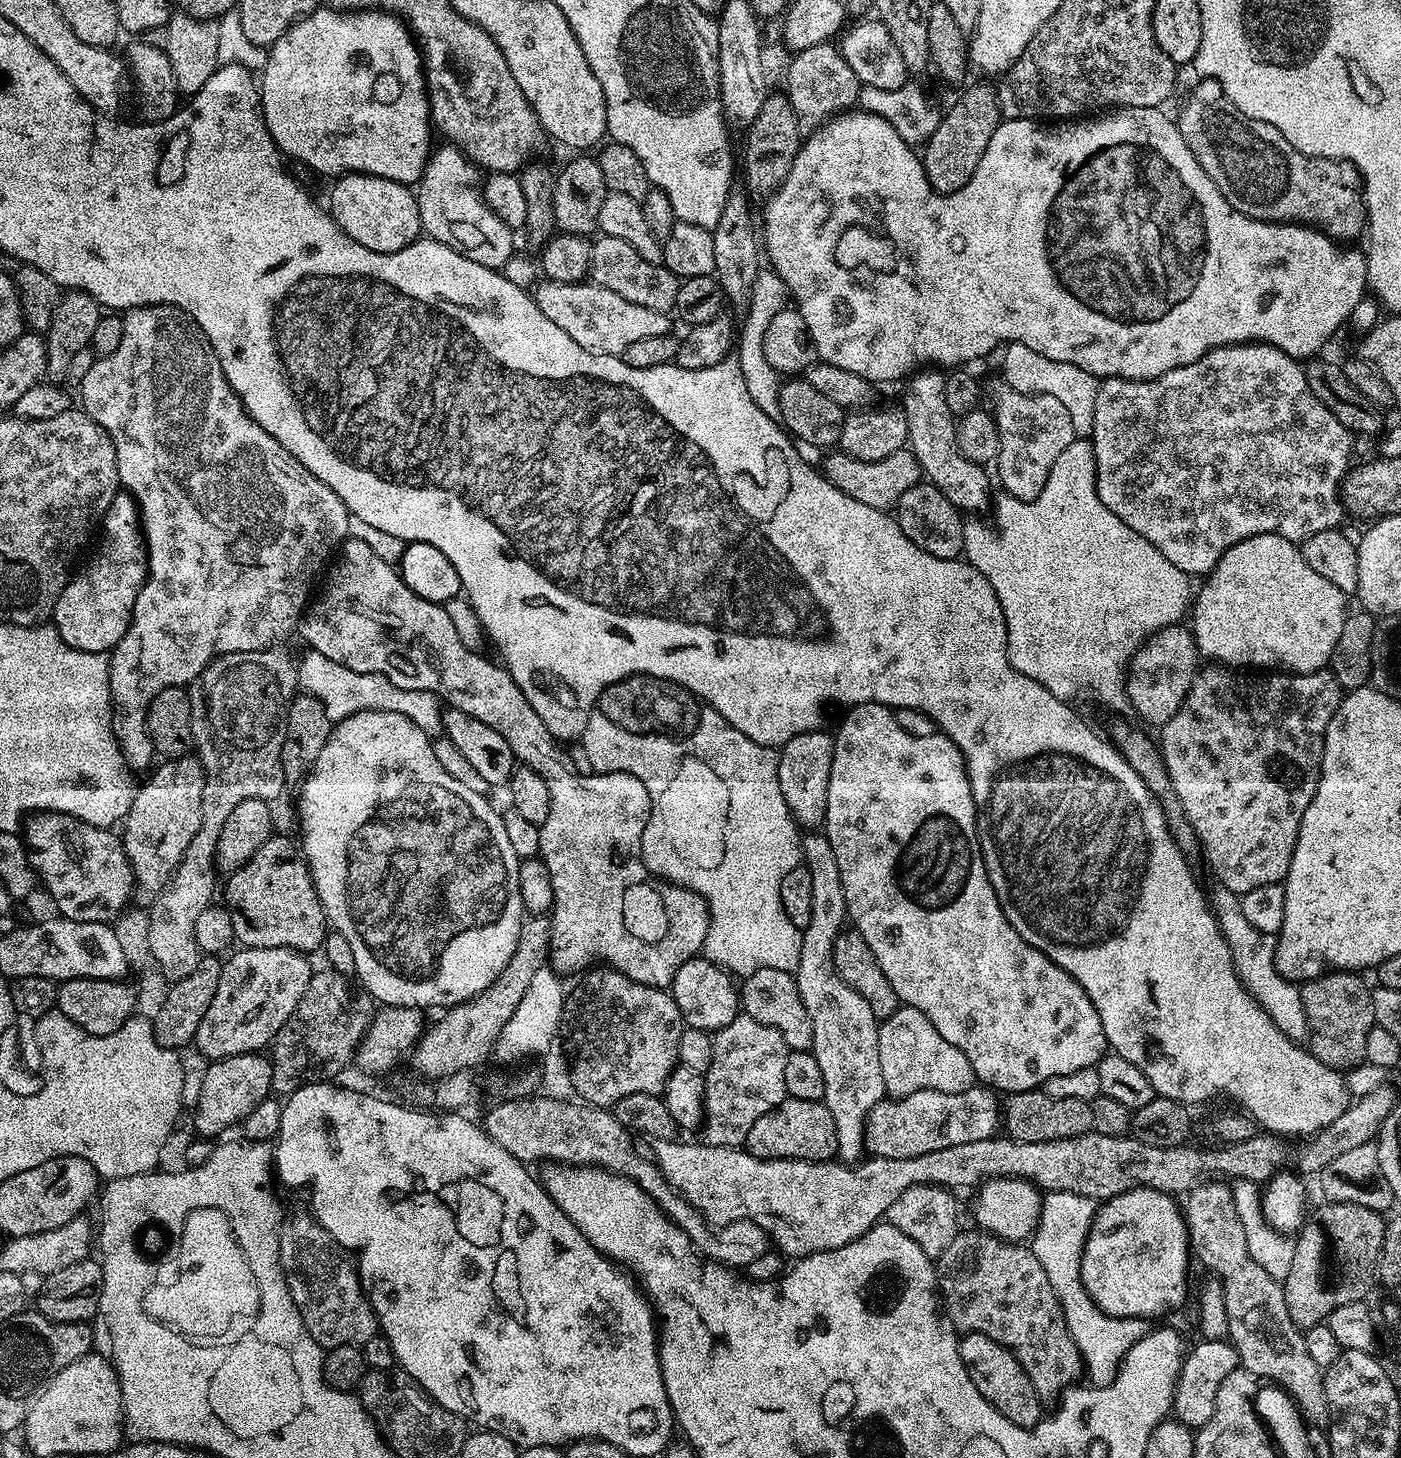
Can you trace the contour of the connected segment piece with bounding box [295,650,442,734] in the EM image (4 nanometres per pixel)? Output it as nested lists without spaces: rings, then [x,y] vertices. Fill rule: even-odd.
[[[311,650],[296,664],[295,679],[307,695],[324,707],[329,721],[339,722],[355,712],[393,712],[410,718],[423,732],[436,734],[442,728],[442,704],[431,692],[422,690],[402,690],[402,686],[394,686],[390,678],[382,674],[362,674],[342,666],[338,662],[330,662],[322,654]]]

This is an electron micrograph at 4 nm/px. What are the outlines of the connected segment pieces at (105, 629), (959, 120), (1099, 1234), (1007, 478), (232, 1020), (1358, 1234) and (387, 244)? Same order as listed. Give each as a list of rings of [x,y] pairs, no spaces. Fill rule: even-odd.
[[[120,490],[112,497],[112,504],[102,521],[102,532],[103,528],[104,537],[101,538],[92,561],[77,576],[75,573],[61,592],[56,593],[50,609],[50,617],[52,616],[53,620],[51,623],[62,638],[62,642],[66,642],[71,648],[93,654],[104,651],[107,653],[115,648],[117,642],[124,636],[132,603],[136,600],[146,575],[146,549],[140,527],[140,509],[136,507],[135,500],[127,492]]]
[[[976,84],[966,89],[960,101],[949,112],[943,113],[940,124],[922,148],[926,178],[935,192],[957,192],[970,182],[974,170],[978,170],[978,162],[982,162],[982,154],[986,154],[986,146],[990,146],[990,138],[994,138],[994,130],[998,130],[1001,122],[996,88],[988,84]]]
[[[1133,1188],[1131,1192],[1124,1192],[1121,1196],[1111,1196],[1103,1201],[1097,1209],[1096,1216],[1092,1219],[1092,1229],[1084,1247],[1078,1252],[1078,1271],[1082,1278],[1082,1286],[1086,1294],[1107,1316],[1117,1316],[1120,1320],[1147,1321],[1148,1316],[1160,1316],[1163,1312],[1172,1312],[1188,1296],[1188,1260],[1190,1261],[1190,1245],[1188,1242],[1188,1224],[1184,1221],[1184,1214],[1179,1203],[1175,1204],[1173,1197],[1167,1192],[1159,1192],[1153,1188]]]
[[[997,384],[990,405],[1000,435],[1000,453],[995,458],[994,469],[1000,475],[1000,484],[1004,487],[1001,489],[1007,495],[1019,500],[1033,500],[1042,494],[1062,450],[1066,450],[1078,434],[1074,422],[1070,422],[1070,410],[1061,408],[1058,398],[1033,396],[1030,392],[1014,390],[1009,384]]]
[[[241,947],[239,951],[233,951],[227,957],[229,960],[223,961],[214,998],[210,998],[210,1006],[206,1006],[206,1014],[196,1031],[194,1048],[202,1055],[208,1056],[209,1061],[225,1060],[227,1056],[237,1056],[243,1052],[259,1053],[267,1049],[275,1032],[290,1018],[290,1014],[294,1014],[298,1002],[309,991],[308,979],[312,976],[312,968],[308,965],[309,957],[305,953],[285,947]]]
[[[1320,1202],[1313,1212],[1311,1209],[1307,1213],[1304,1223],[1298,1229],[1296,1242],[1294,1240],[1290,1272],[1282,1281],[1286,1310],[1296,1325],[1306,1329],[1315,1324],[1323,1324],[1331,1312],[1338,1310],[1338,1306],[1353,1304],[1367,1297],[1366,1294],[1371,1290],[1372,1283],[1375,1285],[1378,1280],[1377,1272],[1382,1254],[1385,1223],[1385,1217],[1381,1213],[1366,1206],[1354,1206],[1350,1202]]]
[[[365,172],[345,174],[332,188],[330,215],[354,242],[371,252],[397,252],[421,235],[418,202],[413,189],[390,178],[378,178]]]

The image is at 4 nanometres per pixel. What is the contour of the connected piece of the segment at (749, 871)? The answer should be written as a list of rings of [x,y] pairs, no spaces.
[[[711,706],[705,707],[699,713],[694,727],[687,734],[681,735],[684,736],[681,740],[667,740],[667,735],[664,734],[637,734],[631,732],[629,728],[621,728],[619,724],[612,728],[614,723],[616,721],[610,719],[603,711],[593,711],[584,721],[584,733],[579,736],[578,744],[584,747],[584,756],[588,759],[588,764],[592,767],[589,769],[593,773],[625,772],[638,778],[646,786],[646,790],[650,794],[652,813],[642,830],[640,859],[644,861],[647,871],[653,877],[667,880],[669,884],[695,894],[706,905],[708,933],[704,939],[703,955],[736,978],[749,976],[758,970],[786,970],[793,974],[796,973],[802,958],[802,932],[790,922],[790,918],[786,918],[786,914],[782,910],[780,891],[782,890],[782,878],[786,878],[786,874],[790,874],[790,870],[794,870],[794,866],[798,866],[802,862],[800,854],[802,832],[796,821],[792,819],[790,810],[786,806],[786,798],[782,798],[782,786],[778,786],[777,749],[767,748],[746,738],[746,734],[742,734],[734,726],[730,726],[730,722],[726,722],[726,718],[722,718],[722,714],[718,714]]]

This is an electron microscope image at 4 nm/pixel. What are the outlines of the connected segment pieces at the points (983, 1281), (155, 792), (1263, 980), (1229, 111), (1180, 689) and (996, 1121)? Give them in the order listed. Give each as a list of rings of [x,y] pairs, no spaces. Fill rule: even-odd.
[[[957,1231],[954,1242],[950,1242],[950,1246],[946,1246],[944,1253],[935,1261],[943,1311],[957,1333],[981,1332],[986,1334],[986,1338],[994,1338],[994,1342],[1014,1353],[1030,1382],[1034,1382],[1034,1390],[1040,1395],[1041,1401],[1059,1401],[1065,1391],[1073,1387],[1075,1380],[1072,1379],[1084,1372],[1080,1351],[1068,1334],[1060,1297],[1054,1294],[1046,1278],[1046,1270],[1042,1270],[1042,1262],[1038,1262],[1031,1247],[1023,1243],[1008,1243],[985,1231],[973,1231]]]
[[[185,754],[165,759],[163,763],[141,788],[135,789],[122,820],[125,828],[122,843],[132,868],[134,896],[148,902],[154,901],[164,890],[184,852],[189,849],[192,835],[202,826],[205,774],[199,759]]]
[[[1219,886],[1213,888],[1213,892],[1210,892],[1210,907],[1216,916],[1220,933],[1224,935],[1224,941],[1228,944],[1234,970],[1240,981],[1244,983],[1245,990],[1256,999],[1258,1006],[1262,1006],[1262,1010],[1268,1012],[1274,1026],[1278,1026],[1278,1030],[1282,1030],[1286,1038],[1297,1042],[1303,1041],[1308,1034],[1308,1023],[1302,1006],[1300,990],[1293,981],[1278,974],[1275,939],[1262,934],[1262,930],[1254,930],[1254,926],[1246,922],[1246,918],[1242,915],[1240,896],[1237,893],[1232,892],[1229,888]]]
[[[1204,78],[1199,83],[1196,92],[1200,96],[1192,96],[1185,102],[1178,115],[1178,127],[1186,146],[1190,146],[1190,154],[1198,158],[1198,166],[1206,170],[1210,182],[1222,190],[1233,212],[1246,214],[1250,220],[1295,222],[1308,226],[1308,218],[1302,216],[1308,216],[1316,204],[1316,196],[1320,198],[1320,194],[1324,196],[1332,188],[1334,192],[1338,190],[1336,194],[1350,190],[1341,161],[1321,156],[1302,158],[1302,153],[1290,146],[1277,128],[1237,114],[1231,100],[1220,98],[1224,91],[1217,80]]]
[[[1183,623],[1171,624],[1148,637],[1132,655],[1126,673],[1126,691],[1131,711],[1137,712],[1148,724],[1163,726],[1178,714],[1188,696],[1190,686],[1196,681],[1198,671],[1196,640]]]
[[[973,1086],[961,1092],[918,1090],[914,1094],[879,1100],[864,1123],[864,1147],[873,1157],[918,1158],[930,1150],[946,1150],[946,1146],[962,1146],[962,1142],[982,1142],[997,1135],[1002,1128],[1002,1104],[997,1093],[987,1086]]]

